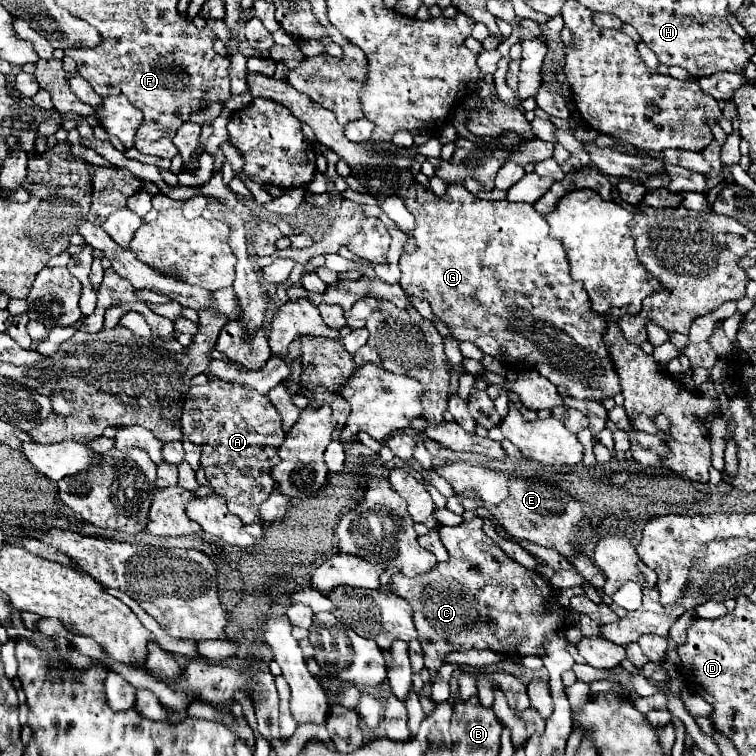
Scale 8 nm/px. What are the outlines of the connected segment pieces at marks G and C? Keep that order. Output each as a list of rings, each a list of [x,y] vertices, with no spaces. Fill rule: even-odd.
[[[411,183],[409,189],[395,189],[395,193],[403,197],[405,205],[417,217],[417,227],[413,231],[415,251],[401,255],[399,267],[403,275],[399,283],[407,293],[429,301],[435,317],[447,325],[451,337],[457,341],[475,343],[483,353],[493,355],[507,367],[519,369],[523,365],[539,371],[553,385],[557,385],[559,395],[571,395],[577,399],[605,399],[621,391],[619,377],[611,365],[607,349],[605,345],[601,347],[601,333],[607,327],[605,319],[591,311],[587,291],[581,283],[571,279],[567,253],[563,245],[559,245],[559,239],[551,237],[543,215],[539,215],[527,203],[479,199],[463,185],[449,185],[443,197],[423,189],[419,183]],[[423,225],[449,225],[451,229],[445,229],[445,235],[451,239],[431,239],[431,233],[439,231],[423,229]]]
[[[473,517],[455,527],[439,529],[441,541],[449,551],[449,561],[445,565],[435,565],[431,573],[423,573],[419,577],[403,577],[393,575],[389,581],[391,593],[403,597],[415,613],[415,625],[419,633],[419,643],[425,653],[425,667],[433,677],[439,675],[439,667],[451,651],[469,651],[469,649],[489,649],[501,655],[535,655],[543,657],[547,651],[547,641],[551,635],[569,627],[569,611],[557,601],[555,589],[545,581],[537,571],[529,571],[517,561],[513,561],[497,541],[485,535],[483,519]]]

